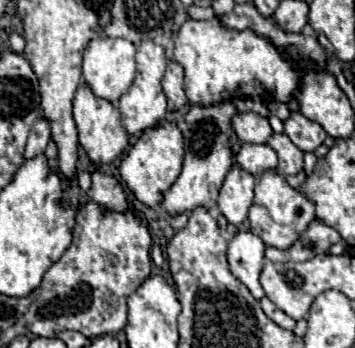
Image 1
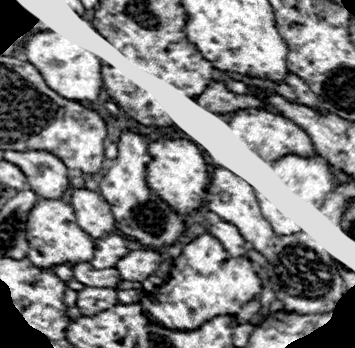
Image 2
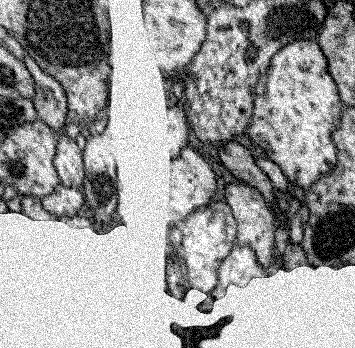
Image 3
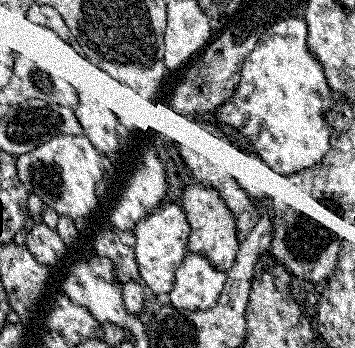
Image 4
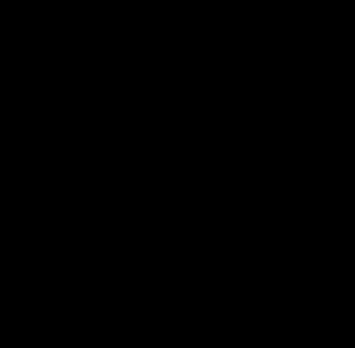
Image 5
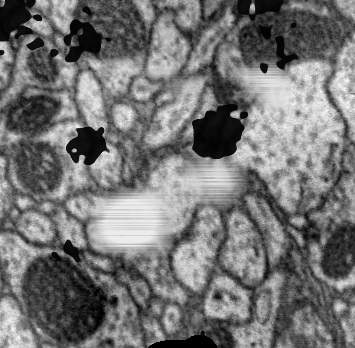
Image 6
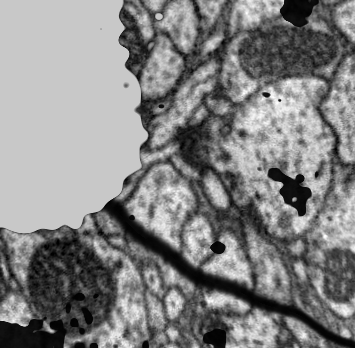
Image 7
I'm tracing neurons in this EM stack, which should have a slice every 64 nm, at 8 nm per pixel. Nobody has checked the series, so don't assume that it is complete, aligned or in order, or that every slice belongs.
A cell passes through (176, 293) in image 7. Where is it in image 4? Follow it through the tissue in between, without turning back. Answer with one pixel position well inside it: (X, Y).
(132, 291)

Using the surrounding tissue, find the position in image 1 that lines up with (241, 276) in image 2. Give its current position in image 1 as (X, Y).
(188, 42)

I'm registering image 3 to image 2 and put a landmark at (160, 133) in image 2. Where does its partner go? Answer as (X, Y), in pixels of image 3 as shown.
(198, 140)

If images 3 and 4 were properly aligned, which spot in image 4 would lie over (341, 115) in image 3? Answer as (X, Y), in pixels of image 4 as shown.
(334, 95)

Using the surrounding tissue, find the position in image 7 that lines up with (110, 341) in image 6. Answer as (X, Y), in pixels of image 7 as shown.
(119, 325)

